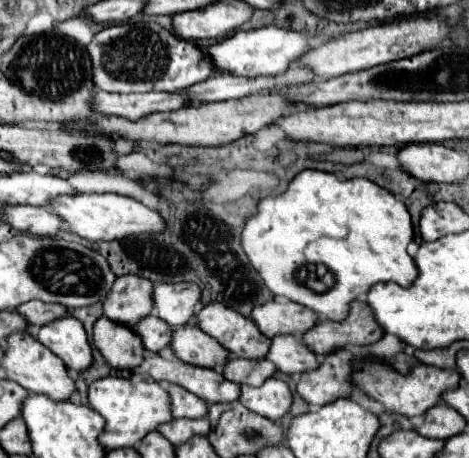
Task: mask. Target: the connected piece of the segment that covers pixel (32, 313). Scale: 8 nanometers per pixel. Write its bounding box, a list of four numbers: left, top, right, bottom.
[18,301,68,327]

